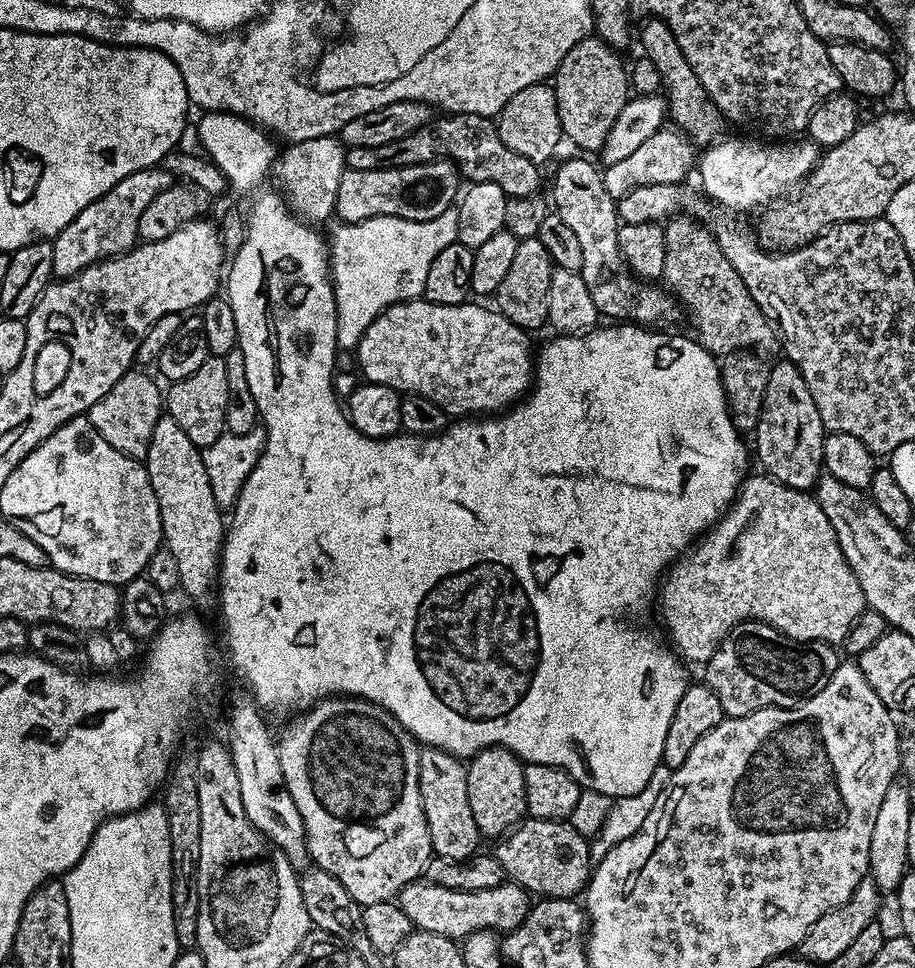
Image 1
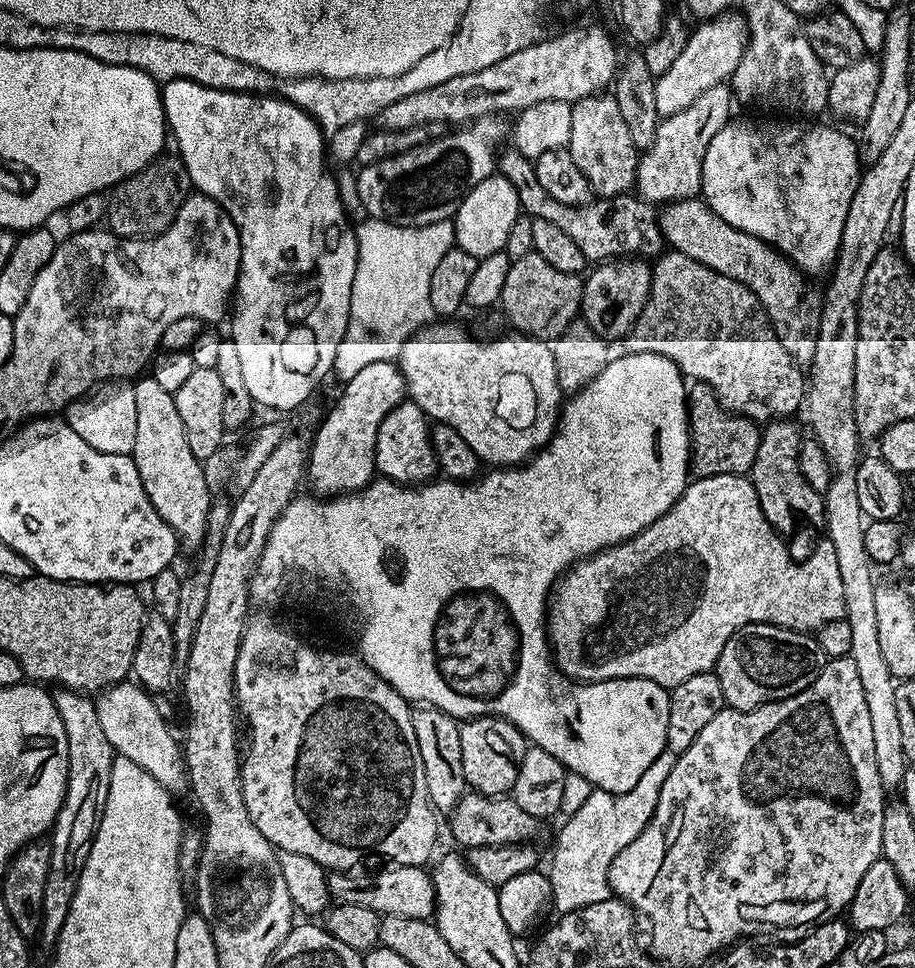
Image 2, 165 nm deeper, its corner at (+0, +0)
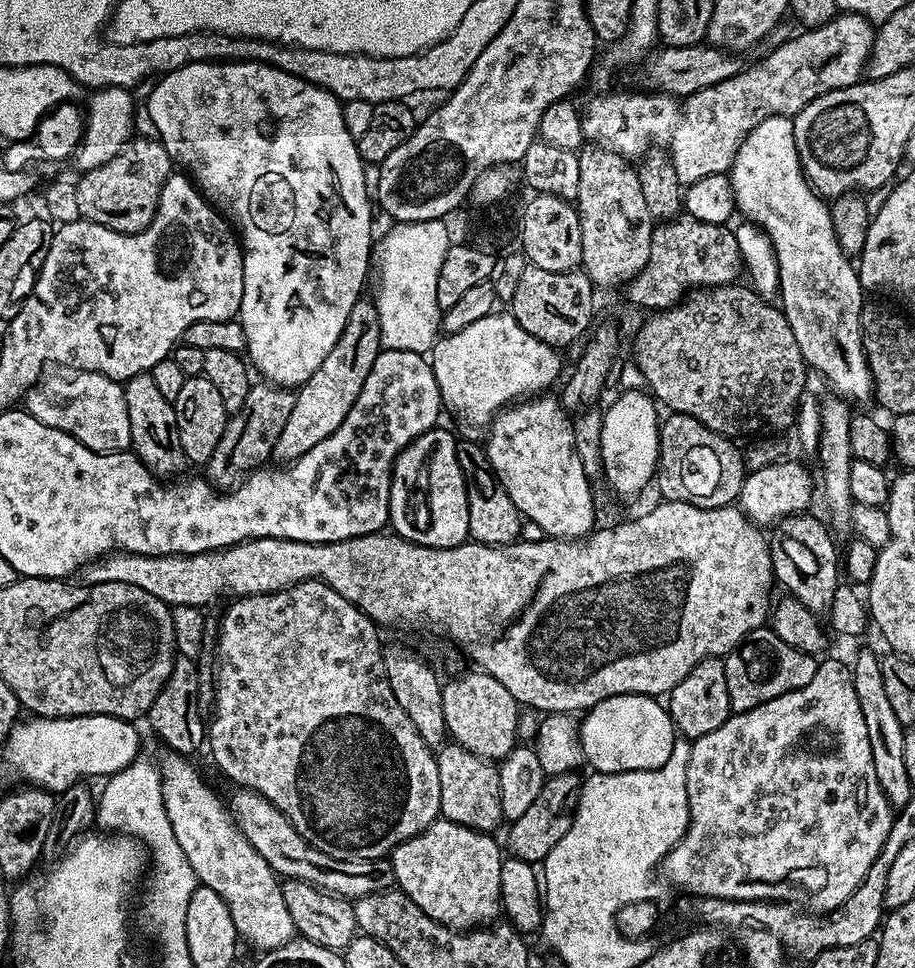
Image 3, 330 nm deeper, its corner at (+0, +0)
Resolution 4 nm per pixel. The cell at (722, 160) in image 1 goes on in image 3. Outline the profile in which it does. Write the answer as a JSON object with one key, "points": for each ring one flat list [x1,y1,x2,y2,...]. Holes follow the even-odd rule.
{"points":[[780,115,764,119,743,140,728,176,722,174,700,178,698,182,687,185,683,197,687,215,698,221,723,225,730,222,728,220,734,210,735,200,745,215,743,217,764,230,778,258,780,306,794,330,794,338,798,342,798,350,802,350,804,363,809,369,816,371,817,368,824,375,825,382,832,387,831,391,835,395,849,402,871,401,874,396,872,372,868,368,868,355,864,352,862,327,866,293,861,286,859,271,834,238,831,207,815,192,801,166,797,143,794,142,793,119]]}

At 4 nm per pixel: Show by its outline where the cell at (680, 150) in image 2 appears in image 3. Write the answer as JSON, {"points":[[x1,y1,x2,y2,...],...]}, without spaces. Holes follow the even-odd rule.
{"points":[[839,13,821,27,801,31,801,36,793,35,782,44,777,44,761,58,757,64,741,67,738,74,718,82,698,94,687,97,680,110,680,121,670,141,670,162,678,174,681,185,687,186,710,175,722,175,729,171,738,154,743,140,760,122,772,115,795,117,814,98,822,94,844,89,859,83,870,50,873,48,875,27,867,18,858,14]]}

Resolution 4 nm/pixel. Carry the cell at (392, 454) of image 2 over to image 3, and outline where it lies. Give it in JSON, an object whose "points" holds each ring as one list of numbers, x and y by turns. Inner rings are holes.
{"points":[[437,426,414,438,414,442,401,450,394,462,388,503,390,528,395,535,411,544,421,544,427,548,453,548,469,539,468,491,464,485,464,475,458,466,456,442,455,435,451,436,443,426]]}

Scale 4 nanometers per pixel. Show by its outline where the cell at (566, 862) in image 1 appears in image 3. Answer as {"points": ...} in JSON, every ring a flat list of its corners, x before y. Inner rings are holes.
{"points":[[455,742,445,743,435,757,440,783,440,816,479,832,495,833,495,828,504,820,498,786,499,767,478,754,470,754,470,750]]}

